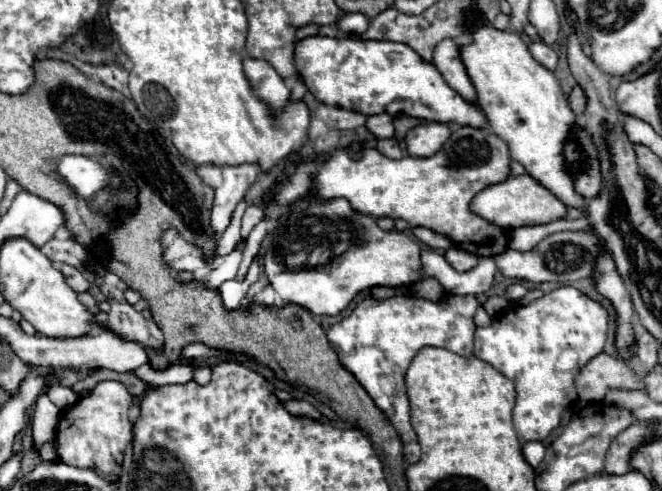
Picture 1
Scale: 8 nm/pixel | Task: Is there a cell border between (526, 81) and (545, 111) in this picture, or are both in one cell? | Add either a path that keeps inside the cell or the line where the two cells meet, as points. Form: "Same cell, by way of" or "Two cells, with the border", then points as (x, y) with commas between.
Same cell, by way of (540, 96)

